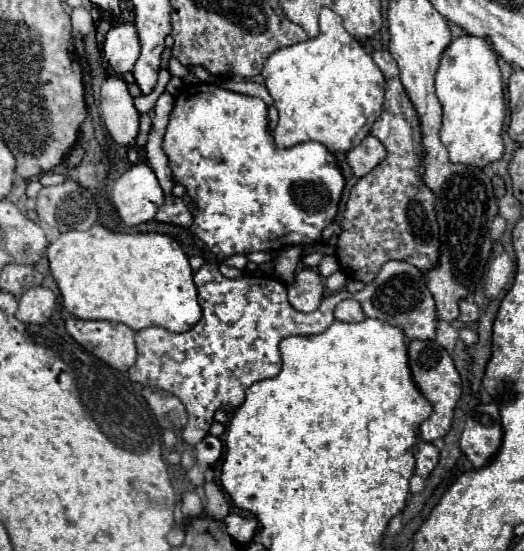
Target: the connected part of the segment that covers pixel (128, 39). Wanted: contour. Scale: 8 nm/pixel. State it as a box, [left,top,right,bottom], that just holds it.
[105,24,139,74]

